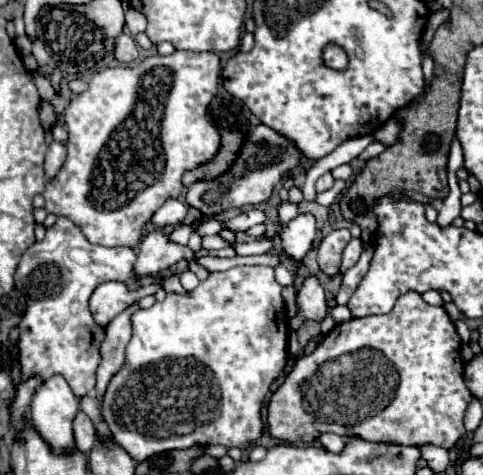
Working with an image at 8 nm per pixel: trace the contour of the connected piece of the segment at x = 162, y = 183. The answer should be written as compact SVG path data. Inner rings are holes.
M174 51L172 55L152 55L146 57L142 63L134 65L134 67L116 67L116 69L102 69L98 73L94 73L92 81L88 83L88 89L80 95L76 95L68 109L64 111L64 123L68 129L68 157L62 165L62 169L58 171L56 177L52 177L46 183L44 189L44 199L46 199L46 211L56 215L56 217L68 217L70 221L74 221L84 237L90 243L98 243L104 247L130 247L134 249L138 245L138 241L142 239L142 229L144 225L152 219L152 215L164 205L164 201L168 197L178 197L182 191L182 173L188 169L198 167L200 163L206 163L208 159L212 159L220 147L220 135L218 131L210 125L210 121L206 119L206 107L212 101L212 97L216 95L218 89L218 79L220 79L220 59L216 53L198 53L198 51Z

